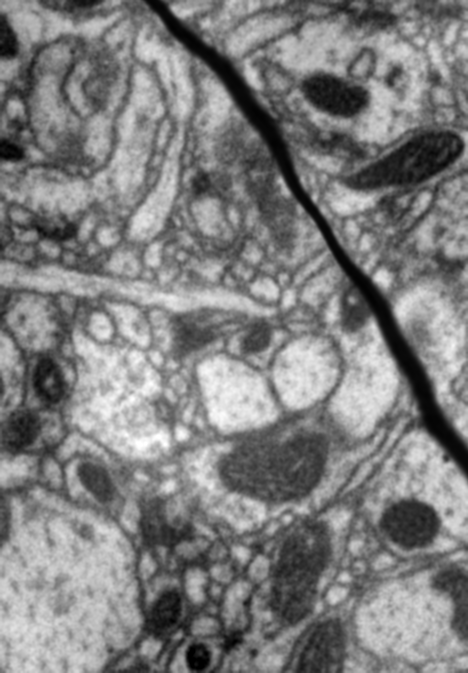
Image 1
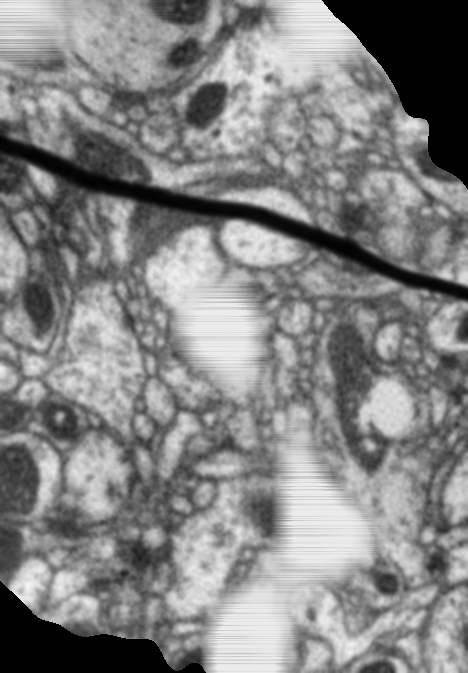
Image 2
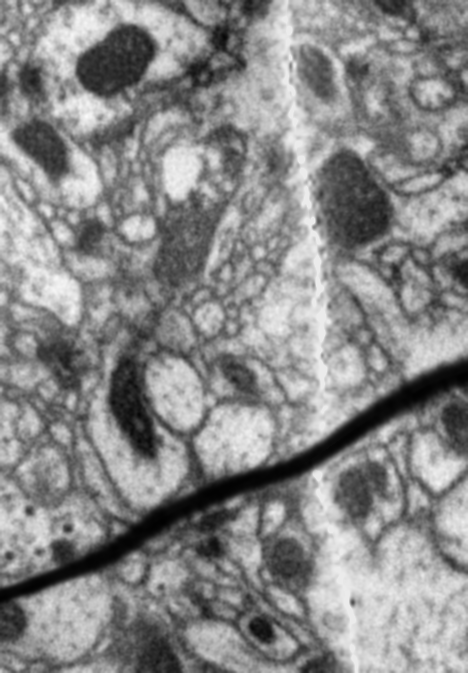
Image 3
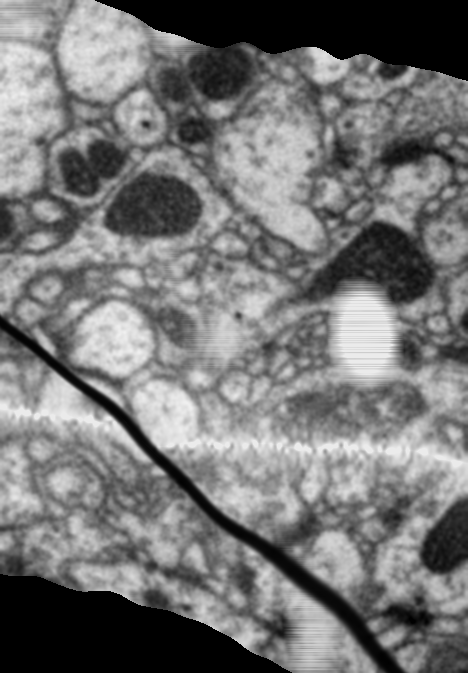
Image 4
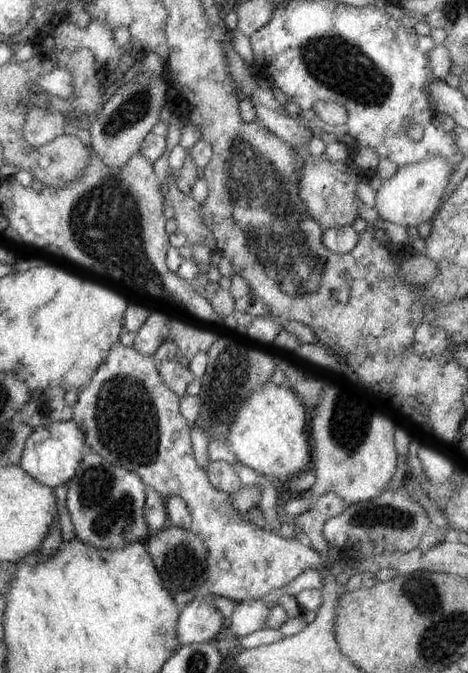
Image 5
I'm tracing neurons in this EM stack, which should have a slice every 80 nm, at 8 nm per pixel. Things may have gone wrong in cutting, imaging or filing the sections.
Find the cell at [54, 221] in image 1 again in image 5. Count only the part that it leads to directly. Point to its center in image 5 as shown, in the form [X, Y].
[112, 227]

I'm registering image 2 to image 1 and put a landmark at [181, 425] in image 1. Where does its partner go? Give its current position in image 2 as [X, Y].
[124, 304]

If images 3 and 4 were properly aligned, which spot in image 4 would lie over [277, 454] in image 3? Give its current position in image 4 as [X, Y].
[120, 290]

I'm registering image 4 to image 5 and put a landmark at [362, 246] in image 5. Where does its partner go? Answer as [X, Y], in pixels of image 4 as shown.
[297, 511]

